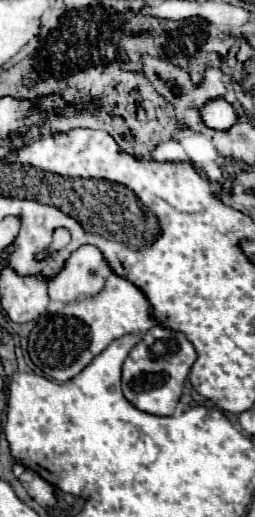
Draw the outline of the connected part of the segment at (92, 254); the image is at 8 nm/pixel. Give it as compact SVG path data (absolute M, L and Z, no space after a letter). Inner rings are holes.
M82 246L66 260L60 274L48 280L48 296L56 302L72 302L80 294L92 296L104 288L110 274L112 270L100 250L94 246Z

